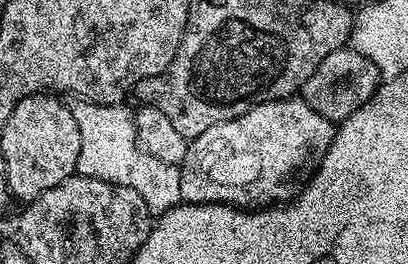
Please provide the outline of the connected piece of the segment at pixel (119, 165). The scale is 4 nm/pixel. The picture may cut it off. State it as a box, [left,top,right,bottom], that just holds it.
[71,100,181,216]

